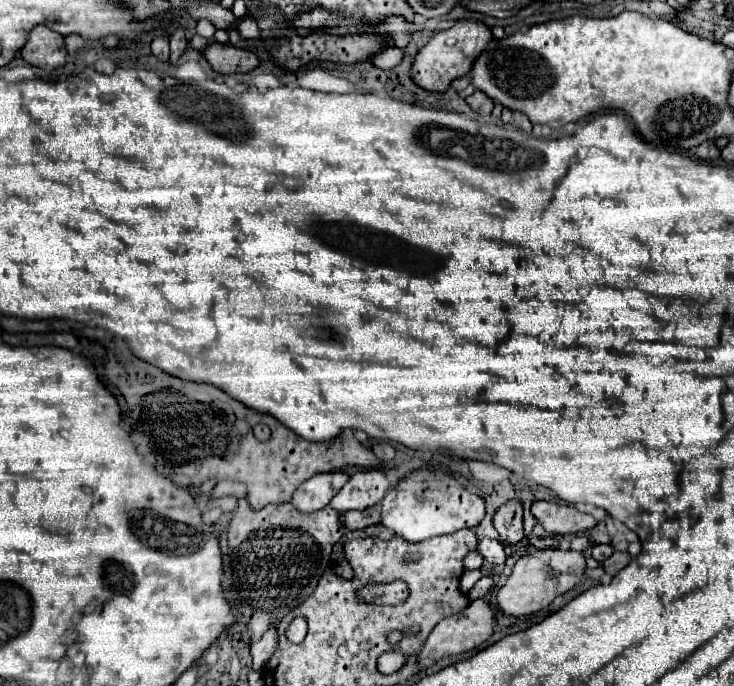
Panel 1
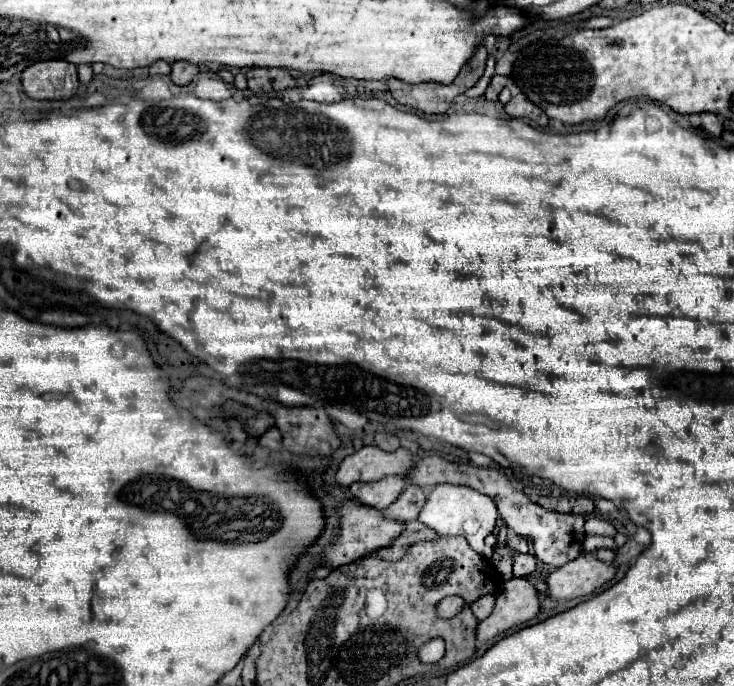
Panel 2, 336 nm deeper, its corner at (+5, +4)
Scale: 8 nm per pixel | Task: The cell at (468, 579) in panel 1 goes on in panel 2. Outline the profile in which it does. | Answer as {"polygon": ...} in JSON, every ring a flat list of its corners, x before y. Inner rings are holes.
{"polygon":[[436,485,430,493,428,499,422,505,422,511,418,515,418,521,424,523,426,527,434,529,438,535,462,535,468,539,470,547,491,560,493,548,484,543,484,537,492,533,494,525,498,519,498,509,494,505,494,501,488,495,482,495,478,491,474,491,472,487,464,487,464,485]]}

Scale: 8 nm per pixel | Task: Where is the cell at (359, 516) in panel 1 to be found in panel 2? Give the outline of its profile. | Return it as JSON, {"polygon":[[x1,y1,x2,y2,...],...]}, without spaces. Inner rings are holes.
{"polygon":[[408,485,400,493,400,499,396,499,382,513,384,513,384,517,394,519,394,521,412,521,412,519,418,519,420,507,424,505,424,499,426,499,426,491,424,489]]}

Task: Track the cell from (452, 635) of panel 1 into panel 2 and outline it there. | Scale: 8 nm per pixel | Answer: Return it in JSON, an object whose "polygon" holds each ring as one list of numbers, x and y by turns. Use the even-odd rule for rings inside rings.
{"polygon":[[510,579,502,585,496,597,496,607,484,621,476,627,476,641,484,643,498,633,530,621,538,613,538,593,528,579]]}

